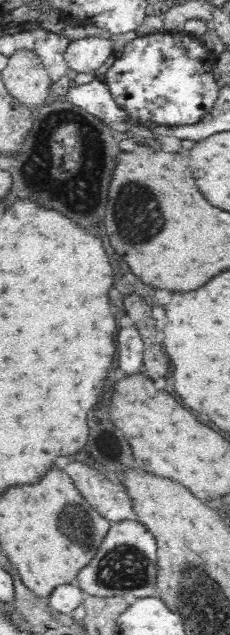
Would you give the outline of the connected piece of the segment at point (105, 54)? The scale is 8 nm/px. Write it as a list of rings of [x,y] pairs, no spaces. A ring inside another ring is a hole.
[[[87,36],[68,42],[65,61],[69,69],[93,73],[113,53],[110,39]]]

